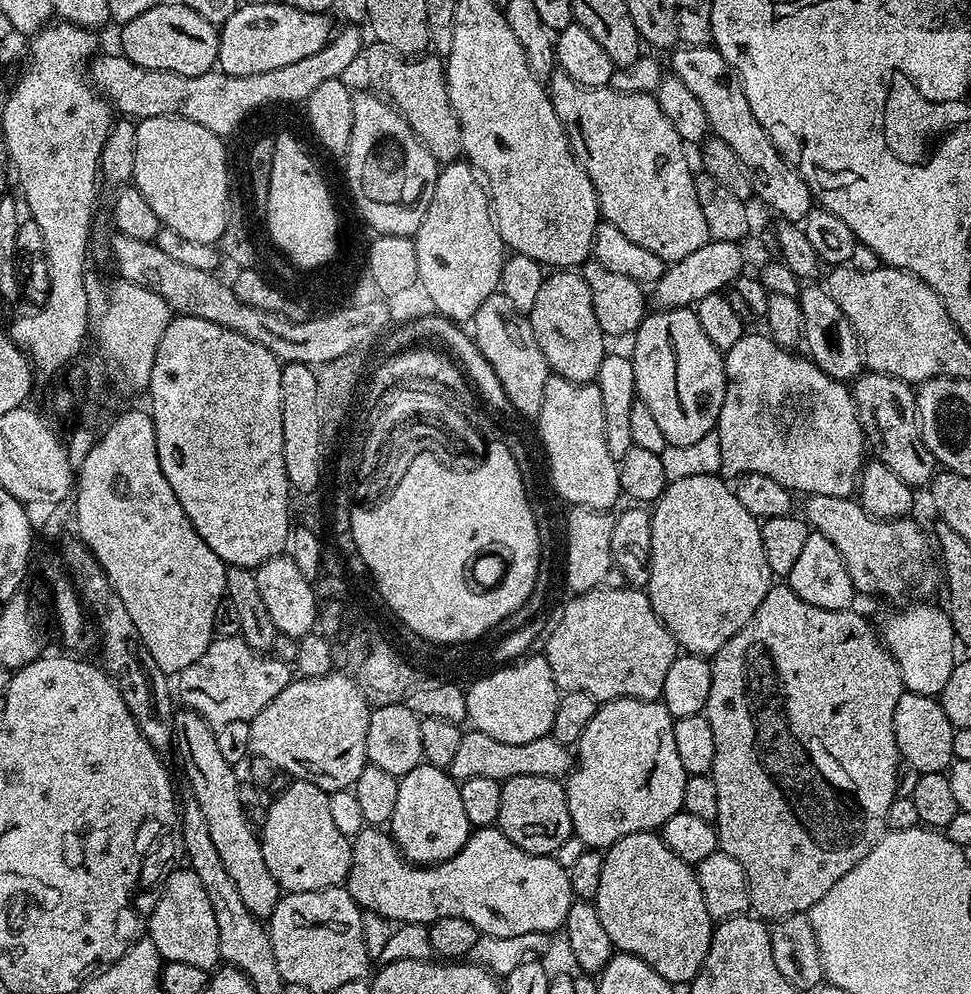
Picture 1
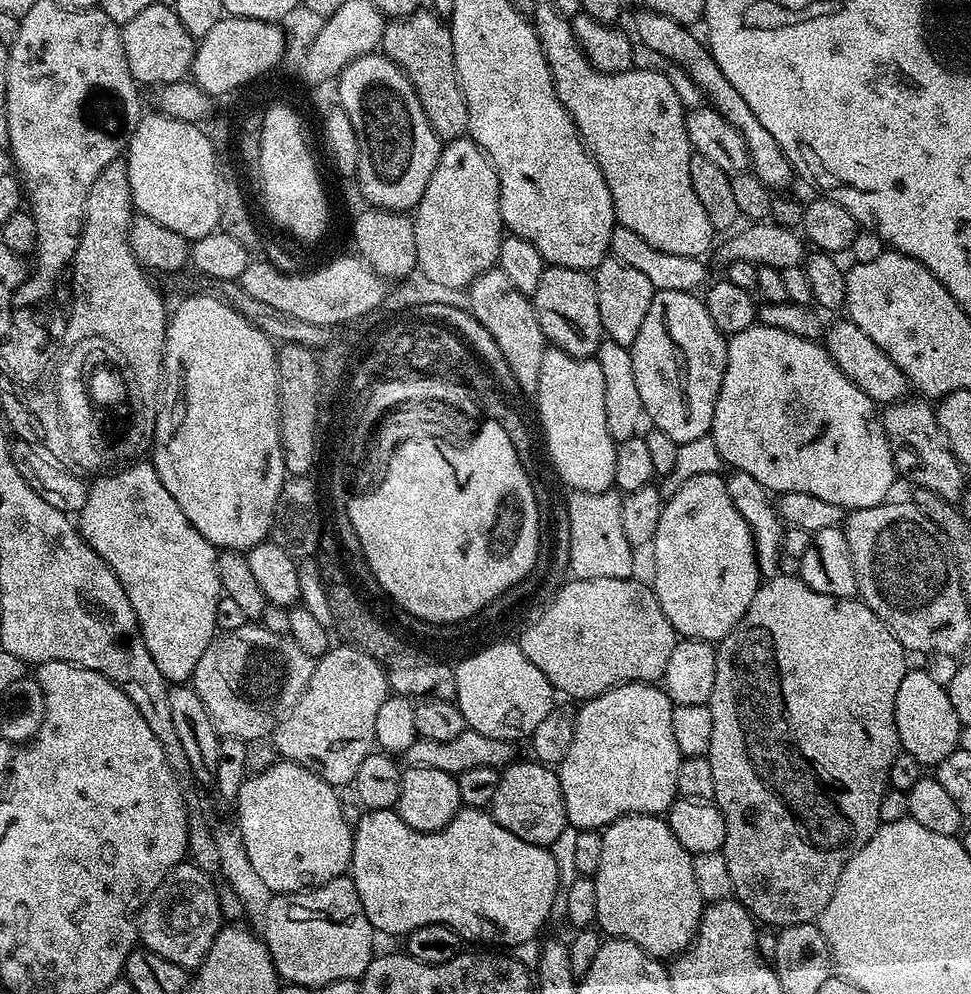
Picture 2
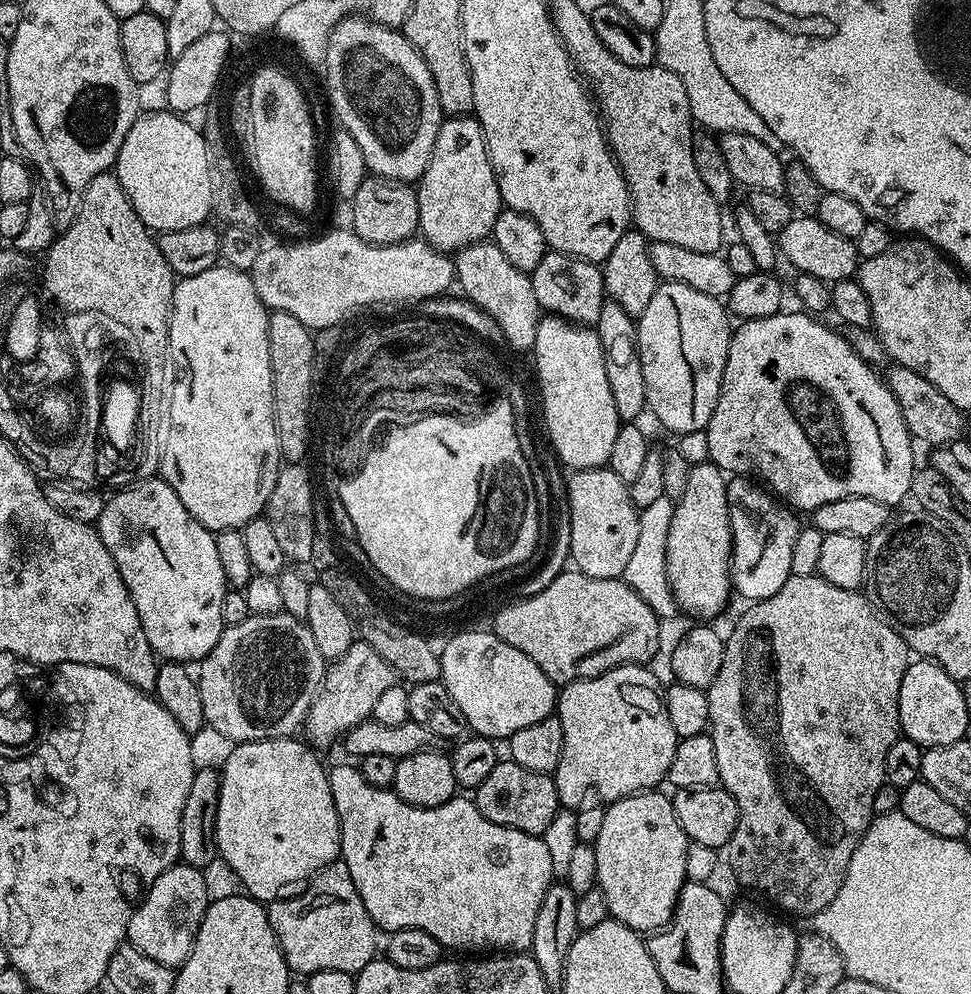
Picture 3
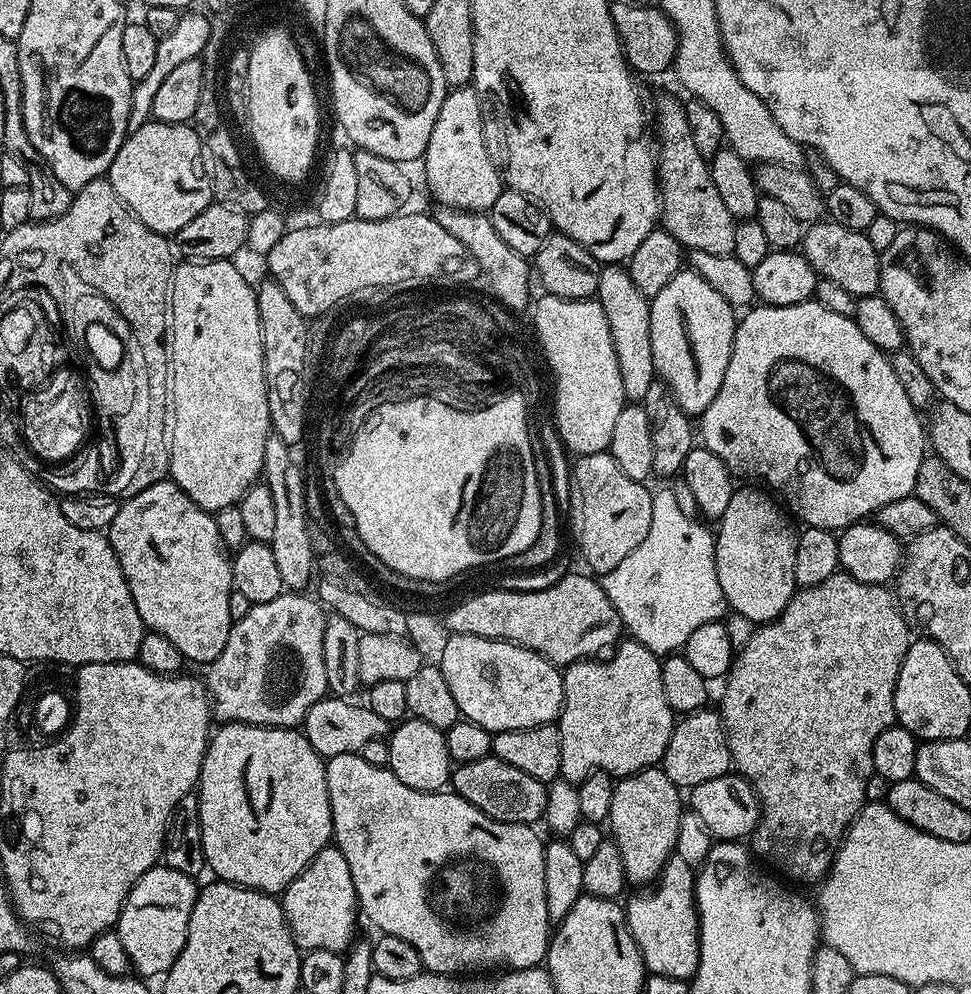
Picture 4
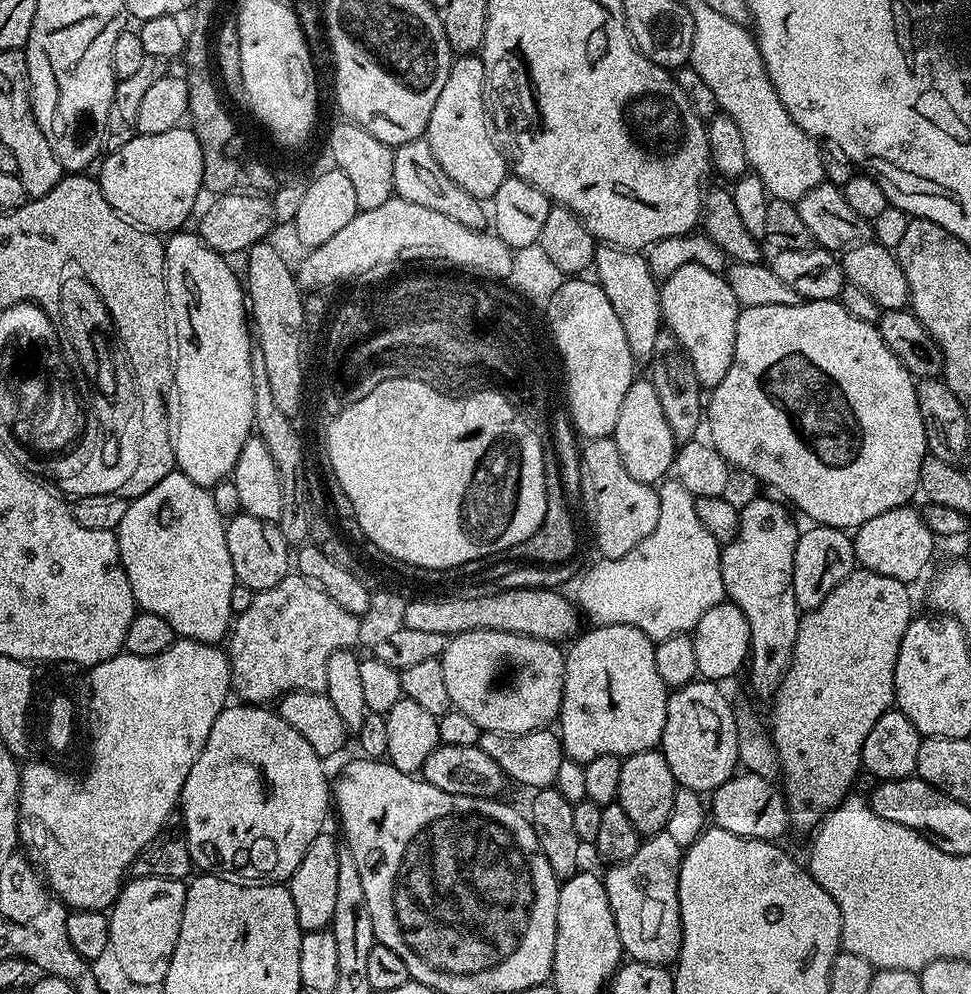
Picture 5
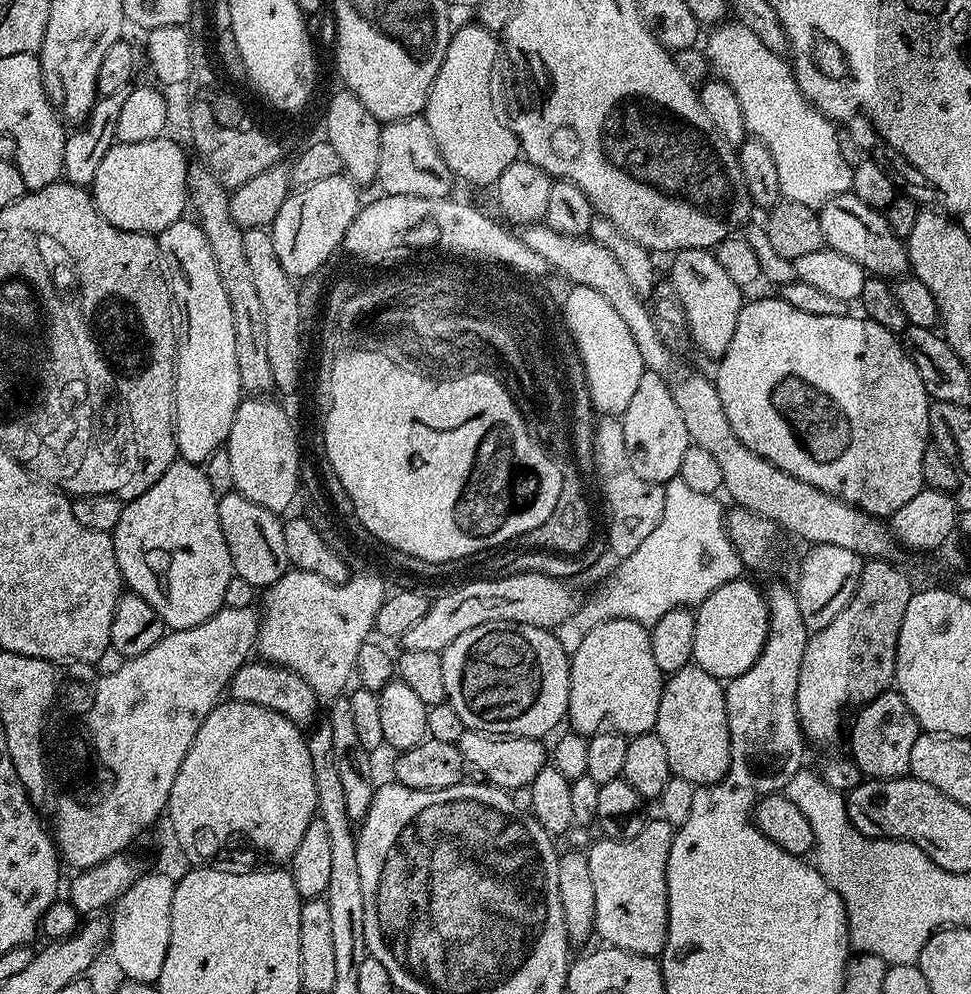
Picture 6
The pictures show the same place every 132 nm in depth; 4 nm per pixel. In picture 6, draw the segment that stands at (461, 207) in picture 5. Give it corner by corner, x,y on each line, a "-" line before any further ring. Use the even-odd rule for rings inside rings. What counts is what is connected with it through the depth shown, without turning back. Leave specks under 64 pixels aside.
423,115
390,120
381,127
376,180
380,184
379,191
390,196
410,194
418,198
447,200
453,195
453,174
448,169
448,162
442,158
434,142
434,134
430,134
430,126

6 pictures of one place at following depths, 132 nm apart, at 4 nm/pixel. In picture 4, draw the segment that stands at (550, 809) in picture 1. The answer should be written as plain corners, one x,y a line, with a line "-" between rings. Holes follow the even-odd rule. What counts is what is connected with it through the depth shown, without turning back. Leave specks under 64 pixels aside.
491,754
486,758
478,758
478,762
456,764
452,769
450,788
456,796
466,798
470,806
482,810
482,814
498,822
535,825
544,819
548,785
538,778
530,778
530,774
525,774
510,766
510,762
502,762

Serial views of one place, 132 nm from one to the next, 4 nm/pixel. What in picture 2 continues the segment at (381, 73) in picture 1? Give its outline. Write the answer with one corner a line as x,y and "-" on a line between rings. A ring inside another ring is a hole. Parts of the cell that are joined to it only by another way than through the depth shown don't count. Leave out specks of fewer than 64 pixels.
421,10
389,19
384,25
379,51
389,56
410,78
422,102
422,110
426,110
426,118
430,118
432,129
441,141
459,141
468,130
468,107
456,73
452,29
445,17
431,10

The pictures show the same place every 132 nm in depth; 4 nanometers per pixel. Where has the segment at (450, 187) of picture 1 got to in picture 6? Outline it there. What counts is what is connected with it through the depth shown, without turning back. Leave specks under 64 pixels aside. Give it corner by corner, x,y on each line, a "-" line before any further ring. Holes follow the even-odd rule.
478,22
471,23
453,31
422,115
453,177
464,176
468,184
492,186
521,150
505,121
496,120
497,105
488,104
488,72
498,68
497,37

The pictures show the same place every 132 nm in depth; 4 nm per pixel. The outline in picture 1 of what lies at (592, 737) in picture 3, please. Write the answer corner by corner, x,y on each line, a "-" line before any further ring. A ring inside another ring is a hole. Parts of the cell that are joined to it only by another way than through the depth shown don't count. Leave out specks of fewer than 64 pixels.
610,700
597,707
590,726
582,733
578,763
568,773
564,789
573,833
582,838
585,849
607,850
626,834
663,829
666,821
683,809
682,794
686,794
689,774
674,746
673,719
660,700

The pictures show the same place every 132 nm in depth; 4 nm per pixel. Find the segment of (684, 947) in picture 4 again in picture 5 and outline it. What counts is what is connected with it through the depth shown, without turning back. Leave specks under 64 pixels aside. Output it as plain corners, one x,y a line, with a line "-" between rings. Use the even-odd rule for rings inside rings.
667,830
662,832
653,832
641,843
640,848
634,854
634,858
626,858
626,862
621,864
611,865
607,870
608,873
603,873
602,879
604,889
610,898
610,910
614,914
614,922
618,926
618,938
622,942
625,953
631,959
642,962
643,964
663,964
665,966
675,965
677,958
682,950
682,918
680,917
680,903
678,902
678,878
680,877
680,863
684,857
684,849
678,846
678,842
674,842
674,838
670,838

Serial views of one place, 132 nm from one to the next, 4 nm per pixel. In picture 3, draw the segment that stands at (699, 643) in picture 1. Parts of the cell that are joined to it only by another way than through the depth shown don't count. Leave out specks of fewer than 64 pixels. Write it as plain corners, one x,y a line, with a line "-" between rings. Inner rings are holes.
711,462
702,464
693,464
690,470
690,478
686,481
686,491
683,492
682,498
675,501
673,510
673,518
670,522
669,537
666,538
666,560
665,564
668,567
668,582
672,588
673,598
676,602
677,609
681,613
689,612
692,616
716,616
728,604
728,595
733,595
732,587
732,527
730,526
730,514
728,513
728,503
726,502
726,490
728,489
728,480
725,473
720,471
717,464

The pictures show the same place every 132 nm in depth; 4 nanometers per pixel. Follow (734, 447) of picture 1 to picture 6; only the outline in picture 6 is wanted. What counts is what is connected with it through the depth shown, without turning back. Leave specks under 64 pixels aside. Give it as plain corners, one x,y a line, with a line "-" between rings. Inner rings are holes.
782,299
752,300
743,305
738,314
738,326
734,326
734,338
730,338
730,346
719,357
720,369
714,375
714,383
718,390
718,398
722,398
722,410
726,410
726,418
730,418
730,426
734,426
734,434
754,454
766,458
774,466
786,470
786,474
794,474
794,478
802,478
802,482
810,482
810,486
818,486
831,496
868,512
872,516
890,518
914,494
925,487
922,478
922,454
930,446
928,435
928,405
930,397
926,386
922,386
922,374
918,374
918,366
906,354
903,343
897,333
878,326
878,322
869,320
863,315
827,316
826,314
806,314
803,310
794,310

